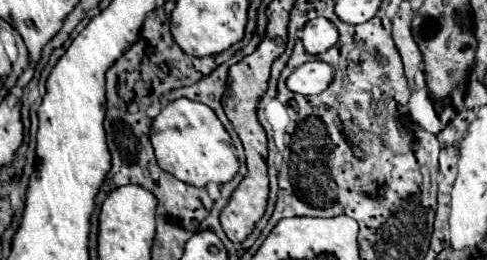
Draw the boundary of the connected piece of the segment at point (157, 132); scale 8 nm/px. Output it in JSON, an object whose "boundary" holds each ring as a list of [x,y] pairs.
{"boundary":[[[179,98],[167,104],[153,120],[151,144],[155,148],[157,164],[189,186],[207,186],[209,182],[227,184],[239,170],[239,160],[235,156],[231,136],[215,112],[201,102]]]}

